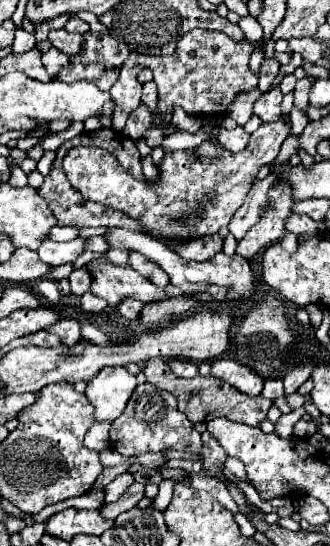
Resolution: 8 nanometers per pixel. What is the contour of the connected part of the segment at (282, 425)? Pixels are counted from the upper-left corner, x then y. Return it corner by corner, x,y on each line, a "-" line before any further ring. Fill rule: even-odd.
300,407
293,409
288,414
283,414
275,424
274,432
282,438
293,435
295,424
302,418
305,413
305,409
303,407

